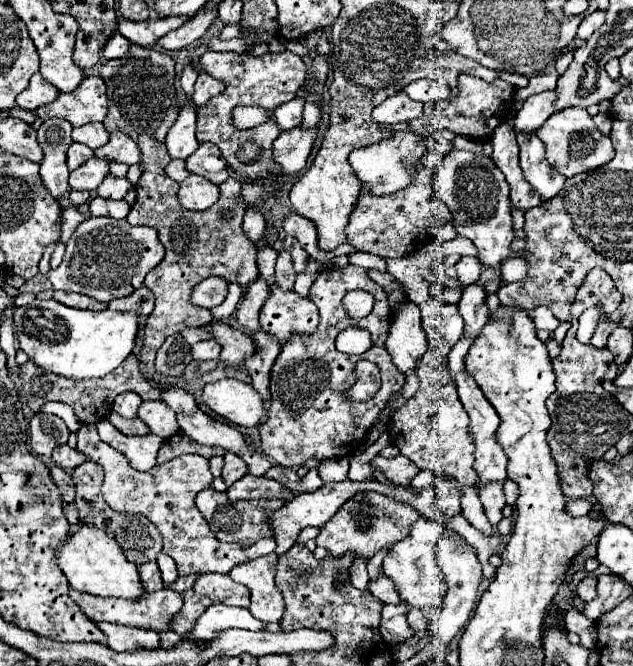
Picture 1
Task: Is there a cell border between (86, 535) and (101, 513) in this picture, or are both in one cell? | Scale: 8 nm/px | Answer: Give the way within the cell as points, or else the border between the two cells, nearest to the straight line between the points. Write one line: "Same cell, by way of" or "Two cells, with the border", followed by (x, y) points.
Two cells, with the border (81, 522), (103, 529), (112, 539), (118, 542), (126, 559), (137, 566)

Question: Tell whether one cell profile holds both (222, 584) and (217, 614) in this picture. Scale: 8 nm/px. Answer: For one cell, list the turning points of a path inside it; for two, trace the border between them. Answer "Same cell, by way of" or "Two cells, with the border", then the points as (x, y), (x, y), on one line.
Two cells, with the border (186, 637), (187, 632), (193, 629), (196, 619), (200, 617), (202, 609), (211, 606), (211, 604), (222, 602), (229, 606), (248, 608)

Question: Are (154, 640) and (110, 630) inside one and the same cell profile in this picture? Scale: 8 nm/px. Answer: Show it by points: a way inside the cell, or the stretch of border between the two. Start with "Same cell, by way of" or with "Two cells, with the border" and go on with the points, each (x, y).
Same cell, by way of (132, 638)

